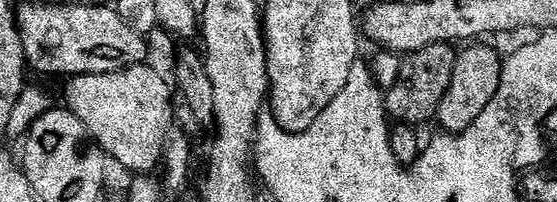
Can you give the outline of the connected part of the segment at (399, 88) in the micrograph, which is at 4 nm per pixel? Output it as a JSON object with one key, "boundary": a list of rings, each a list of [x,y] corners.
{"boundary":[[[436,44],[418,52],[408,53],[402,59],[395,86],[388,88],[383,96],[388,119],[410,126],[420,126],[419,124],[425,124],[428,120],[432,121],[442,108],[443,98],[449,94],[457,57],[458,53],[451,44]]]}

